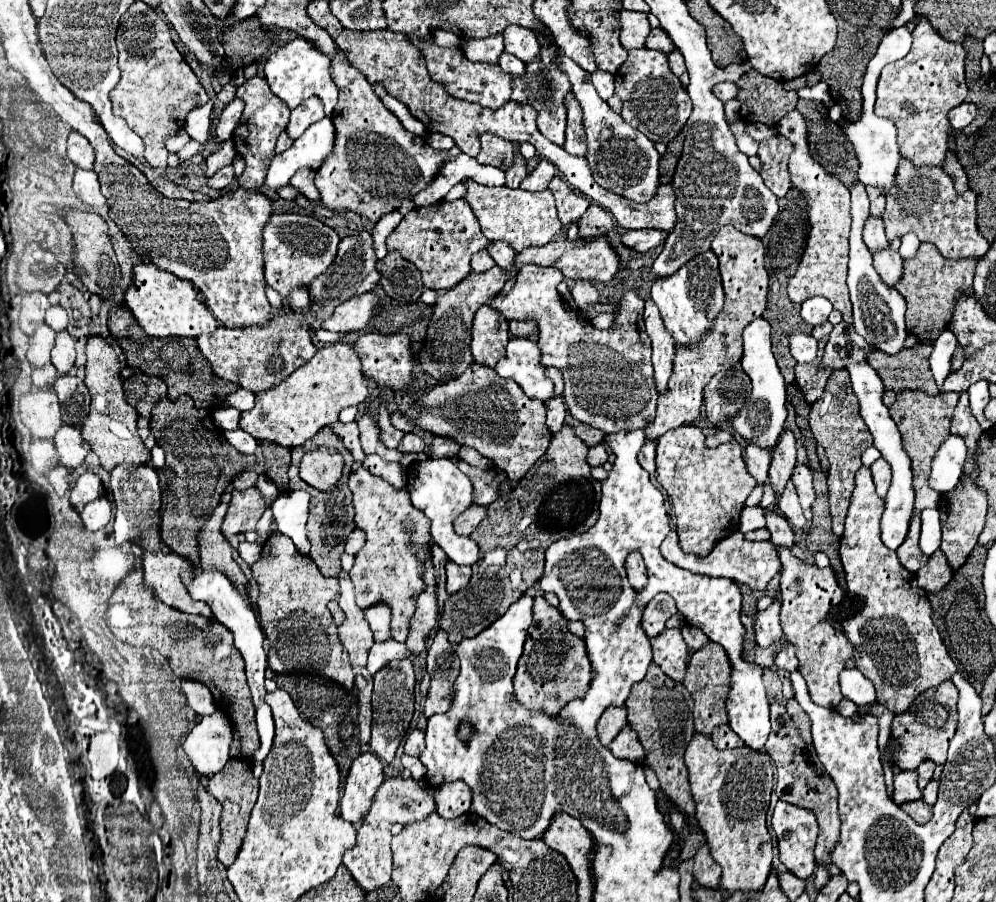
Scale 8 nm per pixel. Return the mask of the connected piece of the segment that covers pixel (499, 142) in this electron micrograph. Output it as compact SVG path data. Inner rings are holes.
M482 134L480 142L482 142L482 150L478 154L480 164L492 164L502 170L506 170L512 164L512 144L508 140L494 134Z

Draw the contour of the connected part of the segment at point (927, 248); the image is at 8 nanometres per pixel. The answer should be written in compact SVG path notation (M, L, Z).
M922 244L918 248L918 256L914 260L904 262L904 276L902 284L898 284L898 292L904 296L908 310L906 310L906 326L908 332L922 336L924 340L936 340L938 334L948 326L956 298L972 294L972 280L974 270L980 258L966 258L966 260L948 260L942 258L934 244Z

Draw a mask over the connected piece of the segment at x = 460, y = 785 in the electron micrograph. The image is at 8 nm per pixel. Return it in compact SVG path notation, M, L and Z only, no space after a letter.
M462 780L442 784L434 792L436 804L438 804L438 814L444 818L458 818L470 810L472 804L472 788L464 784Z

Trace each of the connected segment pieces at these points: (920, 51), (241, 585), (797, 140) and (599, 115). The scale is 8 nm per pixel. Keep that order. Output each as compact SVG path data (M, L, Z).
M916 16L916 28L912 32L912 50L898 62L888 64L878 80L876 90L876 116L890 118L898 128L898 140L902 154L916 166L942 166L948 152L950 122L948 112L966 100L964 60L966 50L962 44L940 36L930 20Z
M218 504L216 510L212 512L210 520L202 526L202 532L198 534L200 540L200 558L202 558L202 568L204 570L218 570L222 572L238 590L248 590L248 580L236 560L232 558L232 546L224 538L220 526L224 520L224 514L228 510L228 504Z
M794 110L786 114L780 124L778 132L790 142L794 142L794 152L790 156L788 170L792 174L792 186L798 188L806 200L808 200L808 220L810 220L810 236L808 244L802 256L802 262L794 274L794 278L788 284L788 296L792 302L802 304L804 300L812 296L824 296L828 298L836 310L842 312L844 320L852 324L852 302L848 296L846 286L846 264L848 264L848 236L850 236L850 190L836 180L832 174L828 174L812 156L808 148L808 128L806 118Z
M560 46L554 48L554 62L568 76L572 90L578 96L578 102L582 104L584 128L586 128L586 136L590 142L586 160L592 168L594 180L600 186L604 186L628 200L634 200L634 202L652 200L660 186L660 158L662 158L658 154L654 142L650 142L650 138L646 134L642 134L640 130L626 124L620 114L610 110L610 106L598 96L596 88L592 86L590 72L582 72L582 68L572 58L568 58Z

